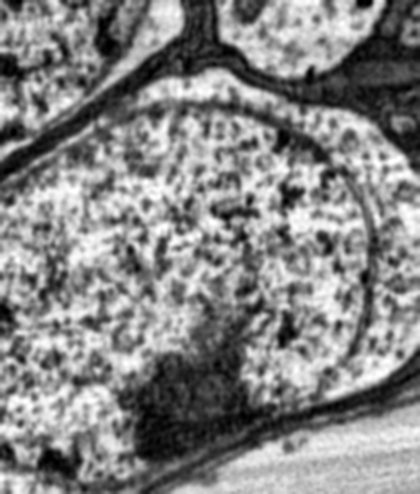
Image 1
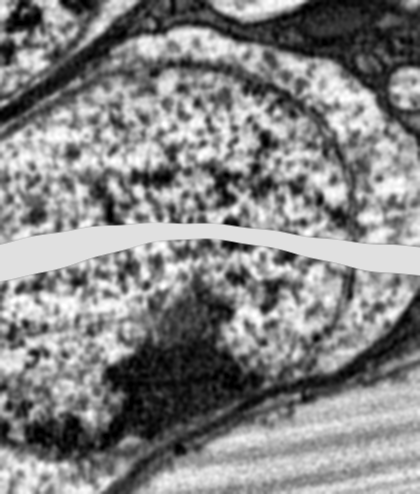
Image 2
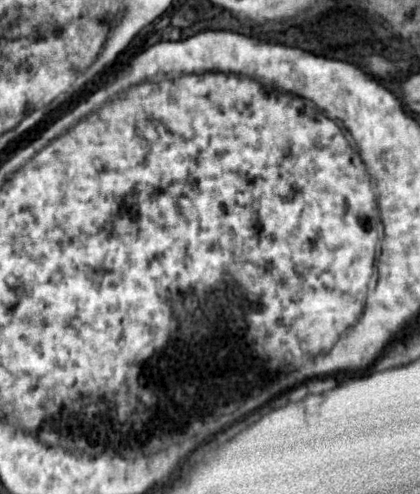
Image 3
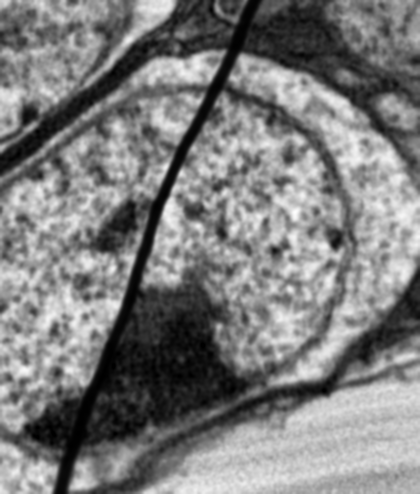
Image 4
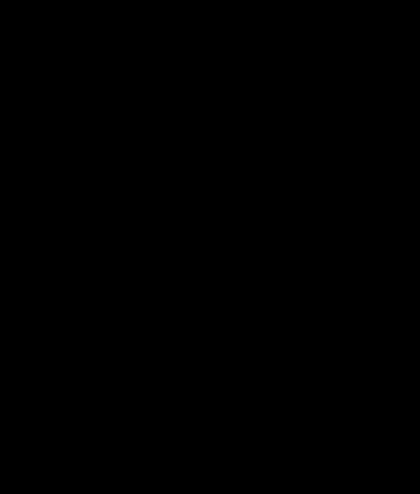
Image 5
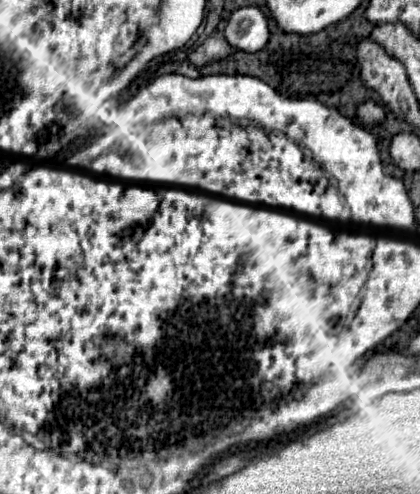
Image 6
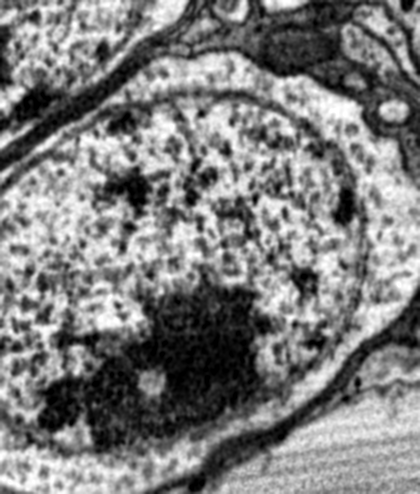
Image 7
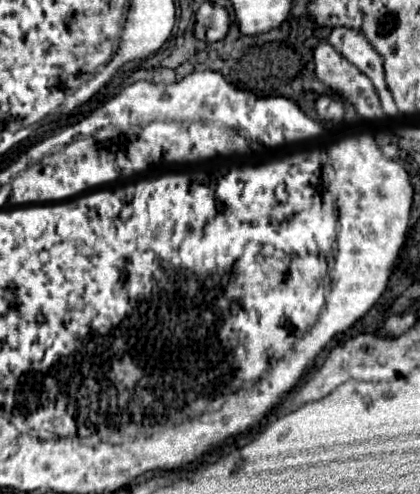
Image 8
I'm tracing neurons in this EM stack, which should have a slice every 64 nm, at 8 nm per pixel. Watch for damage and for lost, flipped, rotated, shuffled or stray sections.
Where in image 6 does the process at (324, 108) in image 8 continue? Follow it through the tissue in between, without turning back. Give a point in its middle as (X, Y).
(371, 114)

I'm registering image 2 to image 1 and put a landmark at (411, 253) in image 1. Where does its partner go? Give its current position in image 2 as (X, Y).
(391, 197)

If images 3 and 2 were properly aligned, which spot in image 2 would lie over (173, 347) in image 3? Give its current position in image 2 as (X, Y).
(142, 355)

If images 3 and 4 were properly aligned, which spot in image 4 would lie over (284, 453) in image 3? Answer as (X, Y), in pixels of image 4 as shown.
(246, 464)

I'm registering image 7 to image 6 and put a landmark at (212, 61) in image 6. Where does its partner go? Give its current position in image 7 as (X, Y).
(202, 37)

